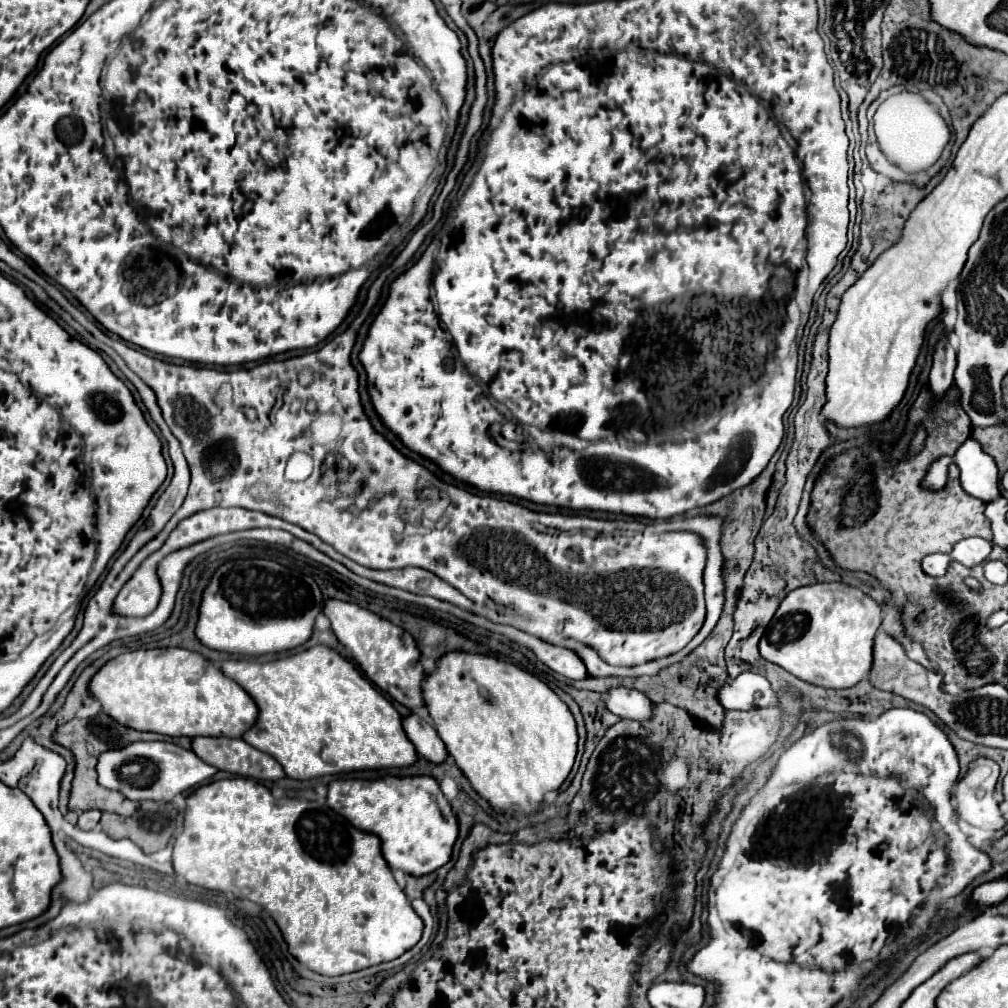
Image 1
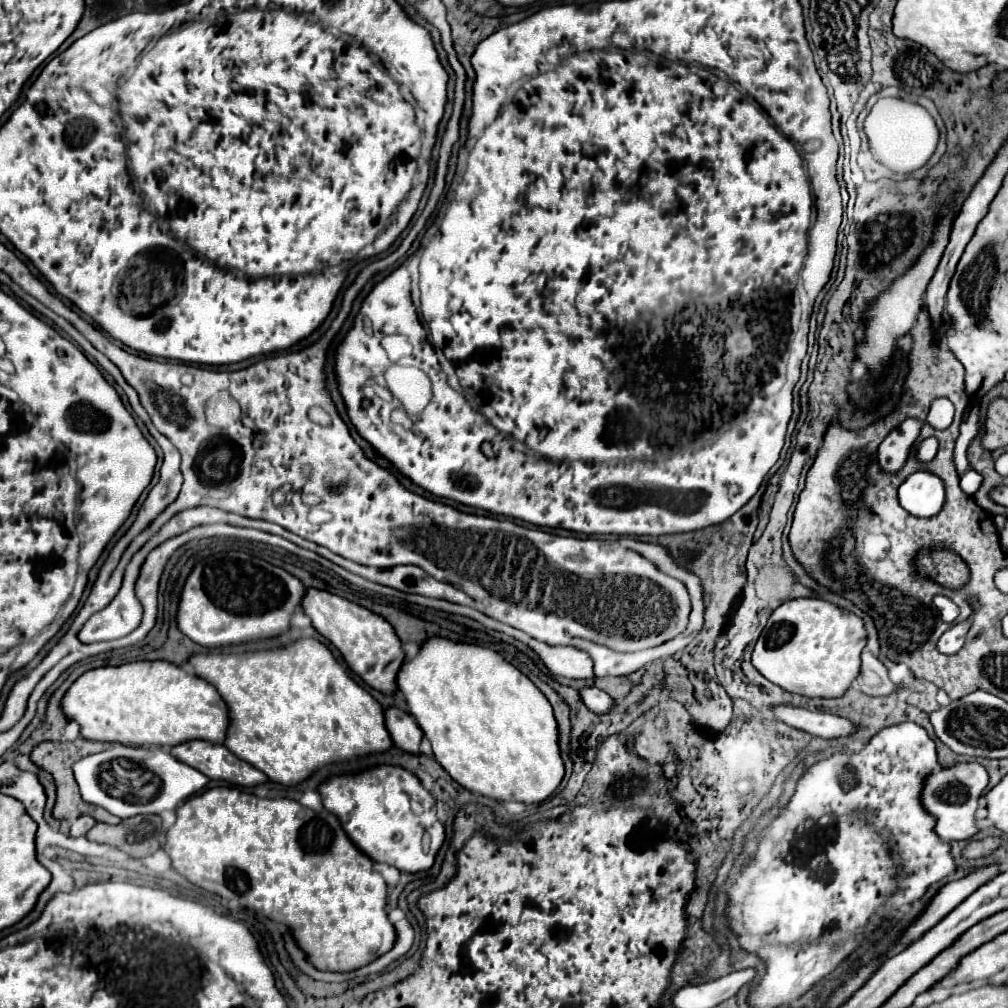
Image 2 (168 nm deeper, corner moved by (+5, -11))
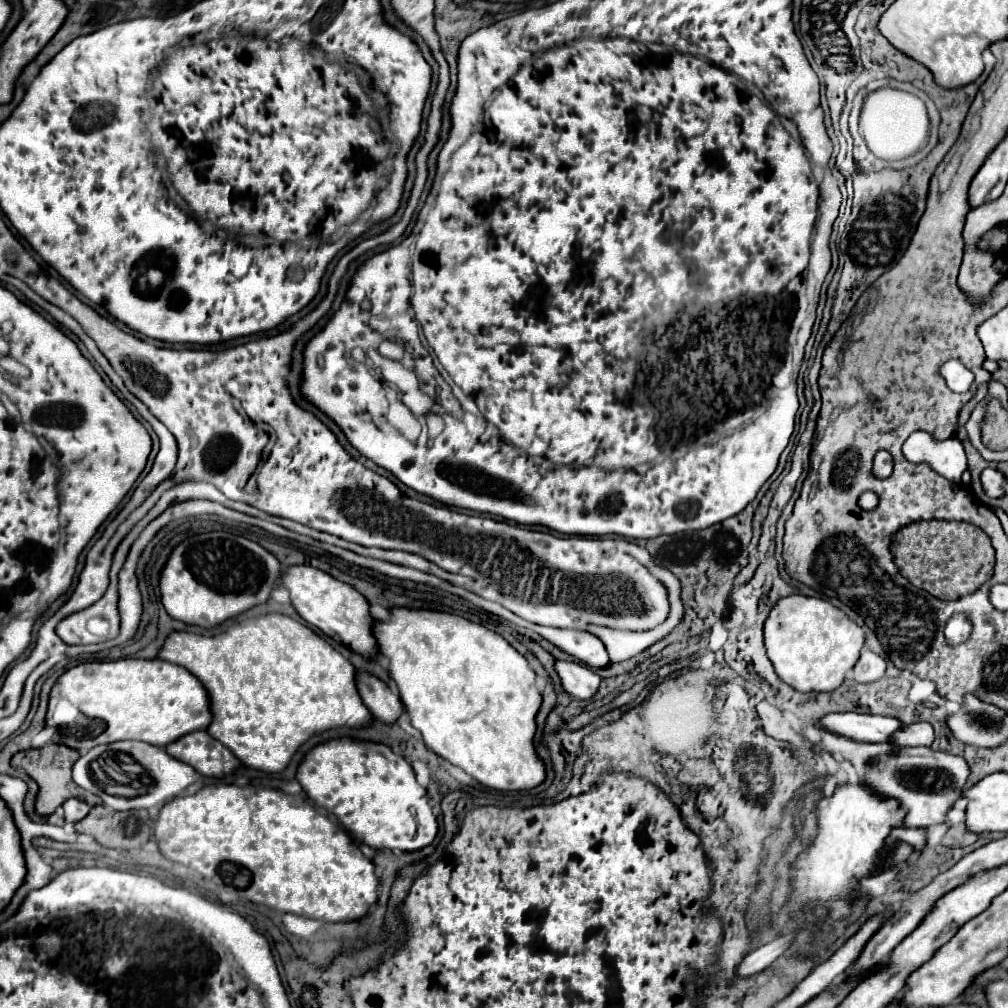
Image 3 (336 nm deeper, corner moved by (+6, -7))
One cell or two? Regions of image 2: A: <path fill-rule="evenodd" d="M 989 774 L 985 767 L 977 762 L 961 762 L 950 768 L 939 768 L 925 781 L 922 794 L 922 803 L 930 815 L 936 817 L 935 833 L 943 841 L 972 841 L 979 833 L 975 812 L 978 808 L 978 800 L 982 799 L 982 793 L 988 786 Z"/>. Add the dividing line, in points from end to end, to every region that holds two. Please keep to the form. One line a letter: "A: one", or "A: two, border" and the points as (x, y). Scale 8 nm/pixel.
A: one

